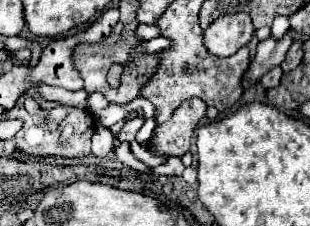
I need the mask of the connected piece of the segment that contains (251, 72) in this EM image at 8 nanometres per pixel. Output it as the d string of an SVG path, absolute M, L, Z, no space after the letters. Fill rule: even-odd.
M286 30L282 40L276 40L274 36L260 40L258 48L256 48L256 58L250 62L250 68L246 72L246 78L256 80L260 76L264 76L264 72L268 72L274 66L280 66L282 60L286 58L286 52L292 44L292 34L290 30Z

